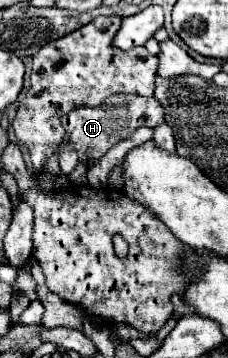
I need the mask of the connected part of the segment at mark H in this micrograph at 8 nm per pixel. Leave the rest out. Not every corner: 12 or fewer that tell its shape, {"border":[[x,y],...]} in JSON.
{"border":[[116,94],[62,124],[84,166],[136,128],[164,122],[154,98]]}

